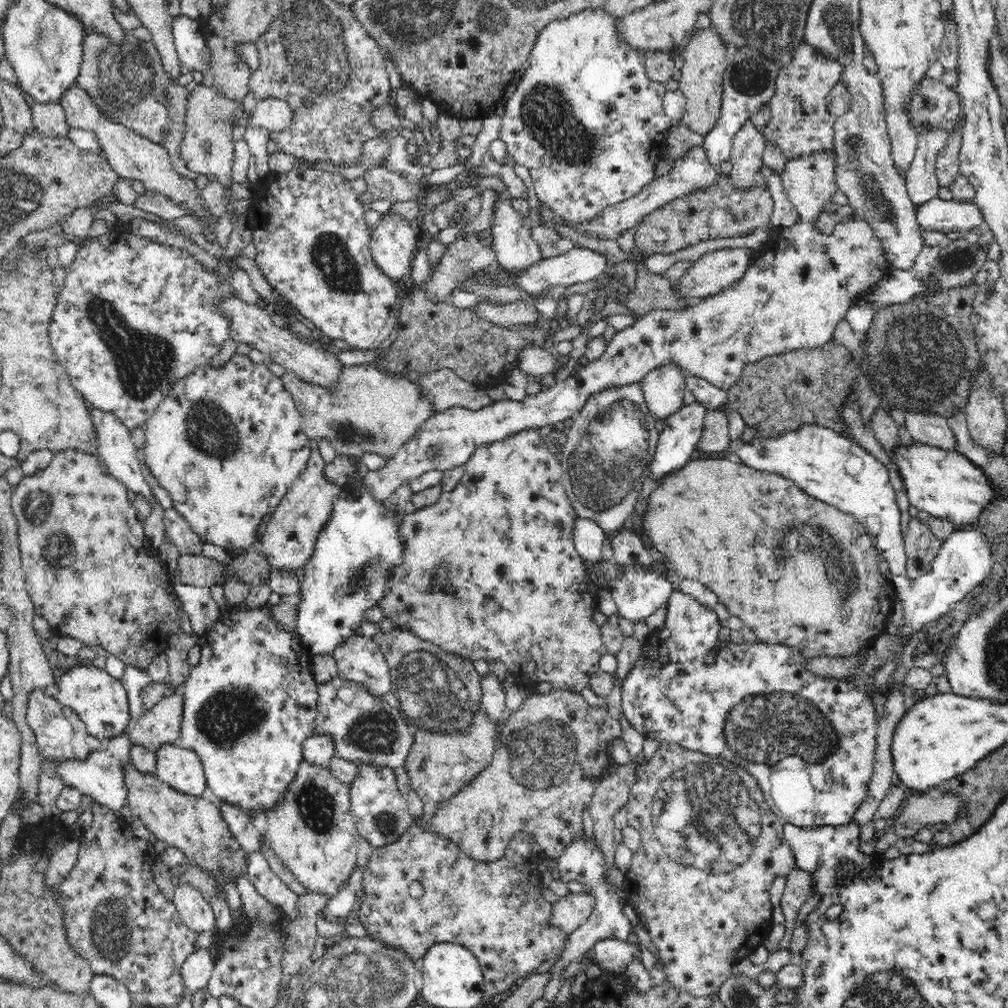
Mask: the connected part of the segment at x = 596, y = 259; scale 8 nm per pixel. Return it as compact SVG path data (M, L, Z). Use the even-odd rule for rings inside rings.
M576 247L566 254L544 259L528 274L517 278L520 287L539 292L551 285L570 285L596 279L605 270L604 256L590 249Z

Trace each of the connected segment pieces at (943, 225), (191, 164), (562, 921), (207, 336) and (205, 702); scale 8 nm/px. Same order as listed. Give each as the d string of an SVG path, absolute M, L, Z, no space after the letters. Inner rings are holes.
M973 200L931 201L917 210L917 221L922 229L949 231L962 231L971 234L974 228L984 224L985 218L982 209Z
M198 83L192 90L187 104L187 115L185 118L186 132L181 146L184 155L184 164L188 170L207 176L216 176L217 180L226 184L232 180L233 157L233 136L230 126L235 116L242 115L243 107L218 95L216 91L205 83ZM210 142L210 146L204 148L202 144Z
M594 890L571 892L551 904L551 924L569 935L590 918L595 906Z
M105 234L80 241L74 262L67 267L66 273L64 287L57 295L57 302L53 308L52 316L50 316L50 322L48 322L47 336L53 354L68 375L70 384L81 394L86 404L101 413L114 415L128 429L142 426L156 411L164 398L170 394L179 380L186 378L187 374L198 367L214 364L214 358L222 350L226 340L230 338L228 319L218 315L212 305L212 300L218 298L223 292L223 285L216 275L196 264L193 257L189 256L185 250L164 246L156 243L155 240L142 239L140 236L132 235L130 240L124 242L120 238L112 240Z
M244 601L239 605L223 609L219 620L214 622L211 628L200 636L198 644L200 646L198 665L190 666L188 680L179 689L182 717L180 738L177 744L168 744L158 750L156 776L165 785L189 797L202 796L208 786L210 792L220 800L220 804L240 809L240 812L246 813L248 817L254 816L256 812L264 812L267 816L268 813L279 809L279 806L284 802L284 797L287 796L291 784L296 780L300 765L305 761L304 742L307 741L307 738L315 735L313 723L319 701L320 686L312 675L312 656L314 654L310 651L308 644L304 643L304 638L297 628L284 627L284 623L274 621L274 618L272 618L272 606L267 602L262 606L250 608Z

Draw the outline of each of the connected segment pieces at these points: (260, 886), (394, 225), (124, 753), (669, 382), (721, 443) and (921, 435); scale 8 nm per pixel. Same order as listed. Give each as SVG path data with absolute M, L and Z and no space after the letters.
M249 853L249 880L255 890L294 919L297 916L296 894L272 871L262 853Z
M384 215L371 230L369 249L377 270L394 282L411 273L420 232L398 216Z
M125 734L122 737L110 739L104 753L94 752L86 761L70 762L70 764L51 764L57 774L63 776L70 787L77 788L84 795L88 795L99 805L119 813L122 808L129 807L129 786L126 780L128 765L131 764L131 747Z
M680 369L653 370L640 382L642 397L654 423L666 420L683 407L684 373Z
M722 408L706 410L700 438L694 450L710 453L730 448L732 442L729 440L727 418L719 409Z
M916 413L907 414L906 419L905 427L916 444L949 451L958 449L957 438L948 420Z

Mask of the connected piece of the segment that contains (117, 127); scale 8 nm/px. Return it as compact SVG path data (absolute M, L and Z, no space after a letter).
M77 85L64 93L60 103L65 108L67 121L72 128L92 132L96 136L104 149L104 158L114 173L122 179L140 180L147 192L168 198L175 206L182 208L184 214L200 220L202 229L206 225L216 236L216 216L206 205L204 190L200 190L191 179L173 170L170 156L164 146L151 142L123 123L112 120L91 94Z

